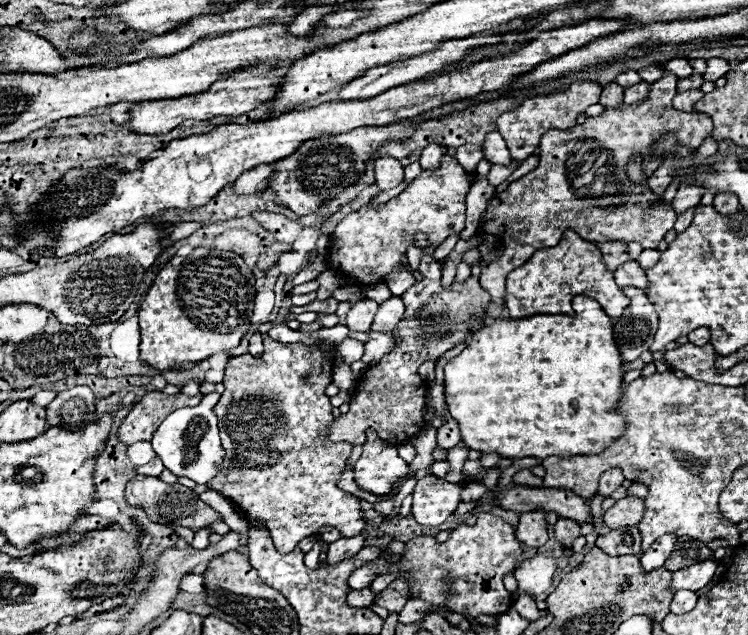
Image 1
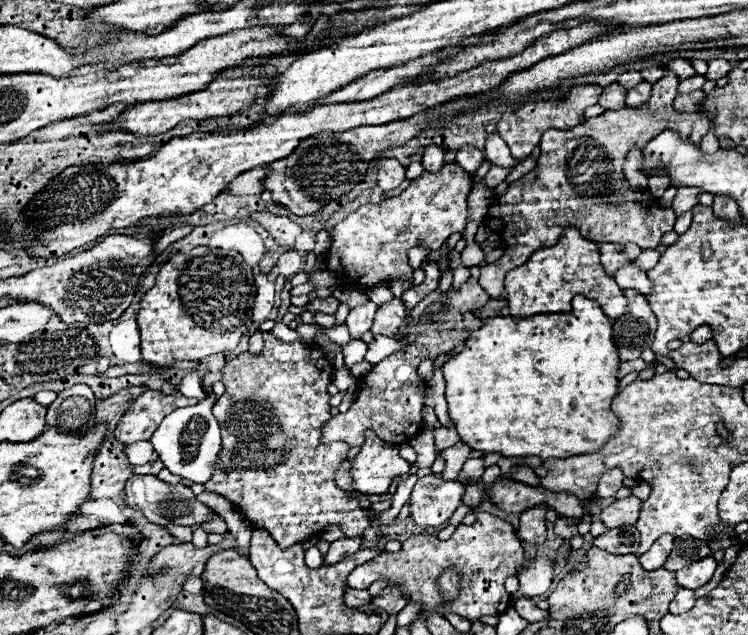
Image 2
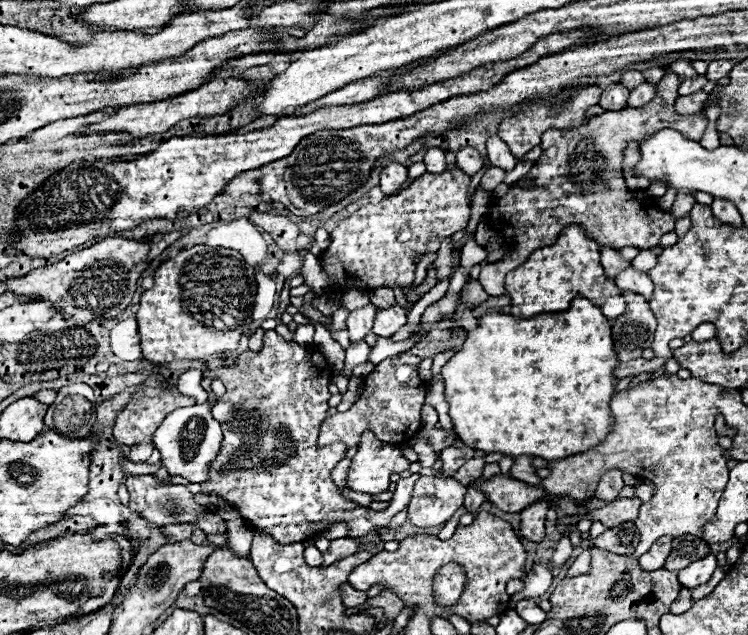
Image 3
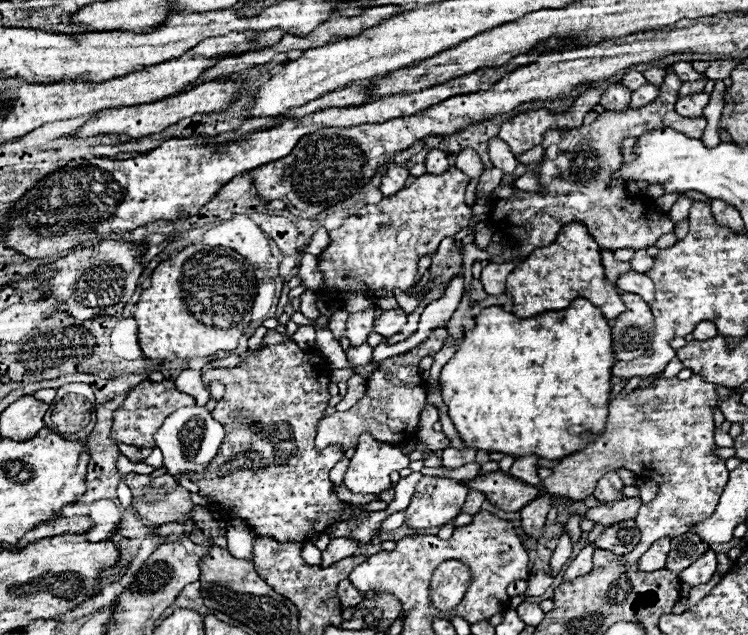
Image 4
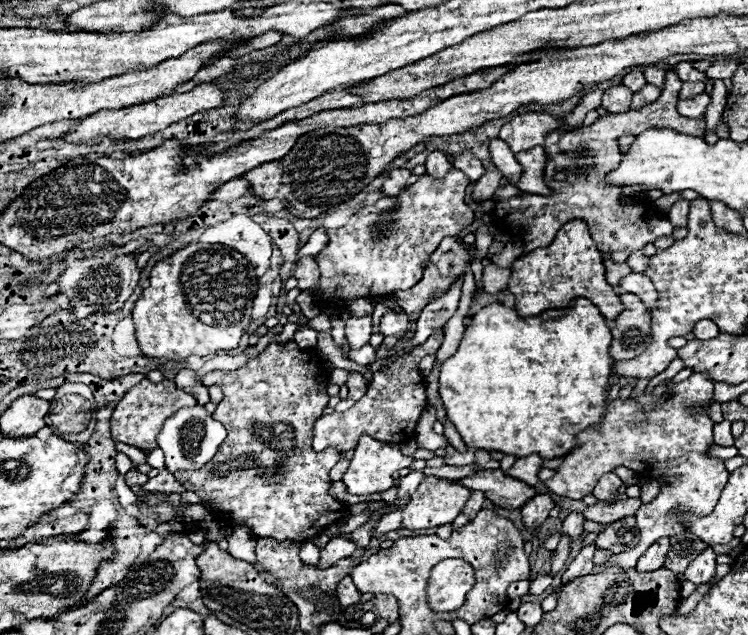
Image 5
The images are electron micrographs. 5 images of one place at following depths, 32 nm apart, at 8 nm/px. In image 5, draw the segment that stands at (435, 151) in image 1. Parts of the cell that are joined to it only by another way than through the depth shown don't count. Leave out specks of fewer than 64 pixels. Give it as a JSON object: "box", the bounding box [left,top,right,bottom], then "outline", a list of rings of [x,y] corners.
{"box":[426,152,454,178],"outline":[[[432,152],[426,160],[426,168],[428,168],[428,174],[434,176],[434,178],[444,178],[454,166],[448,162],[448,158],[442,154],[442,152]]]}

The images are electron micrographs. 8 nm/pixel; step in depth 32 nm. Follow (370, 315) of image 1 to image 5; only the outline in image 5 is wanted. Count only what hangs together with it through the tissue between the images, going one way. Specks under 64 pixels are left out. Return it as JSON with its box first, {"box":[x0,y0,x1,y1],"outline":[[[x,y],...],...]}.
{"box":[344,316,372,350],"outline":[[[352,316],[352,318],[348,318],[344,332],[346,332],[346,342],[348,342],[350,350],[360,350],[364,344],[370,342],[372,316]]]}

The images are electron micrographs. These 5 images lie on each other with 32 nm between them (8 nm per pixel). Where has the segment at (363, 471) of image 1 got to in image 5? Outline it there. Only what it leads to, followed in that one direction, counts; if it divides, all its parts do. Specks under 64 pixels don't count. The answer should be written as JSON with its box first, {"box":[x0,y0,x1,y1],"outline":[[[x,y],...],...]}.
{"box":[342,436,414,496],"outline":[[[362,436],[356,450],[354,450],[354,458],[352,458],[342,480],[348,488],[348,492],[356,494],[356,496],[368,496],[368,494],[384,492],[396,484],[394,474],[398,474],[402,468],[408,468],[412,462],[414,462],[414,458],[402,456],[400,446],[388,444],[388,442],[378,442],[378,440],[372,440],[370,436]]]}

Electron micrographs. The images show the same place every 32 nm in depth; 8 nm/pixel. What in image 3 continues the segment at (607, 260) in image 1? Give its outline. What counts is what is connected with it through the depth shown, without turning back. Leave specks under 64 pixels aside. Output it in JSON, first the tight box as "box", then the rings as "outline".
{"box":[602,248,628,278],"outline":[[[602,248],[602,266],[608,278],[616,278],[624,268],[628,268],[628,262],[616,254],[616,248]]]}

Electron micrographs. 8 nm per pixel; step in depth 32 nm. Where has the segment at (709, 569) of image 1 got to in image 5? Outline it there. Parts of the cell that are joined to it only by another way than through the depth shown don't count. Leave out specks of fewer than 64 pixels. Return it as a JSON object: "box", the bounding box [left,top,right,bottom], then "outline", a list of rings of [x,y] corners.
{"box":[684,546,716,584],"outline":[[[708,546],[696,556],[696,560],[692,560],[692,564],[686,568],[684,574],[694,584],[706,584],[714,576],[714,570],[716,570],[716,554]]]}

